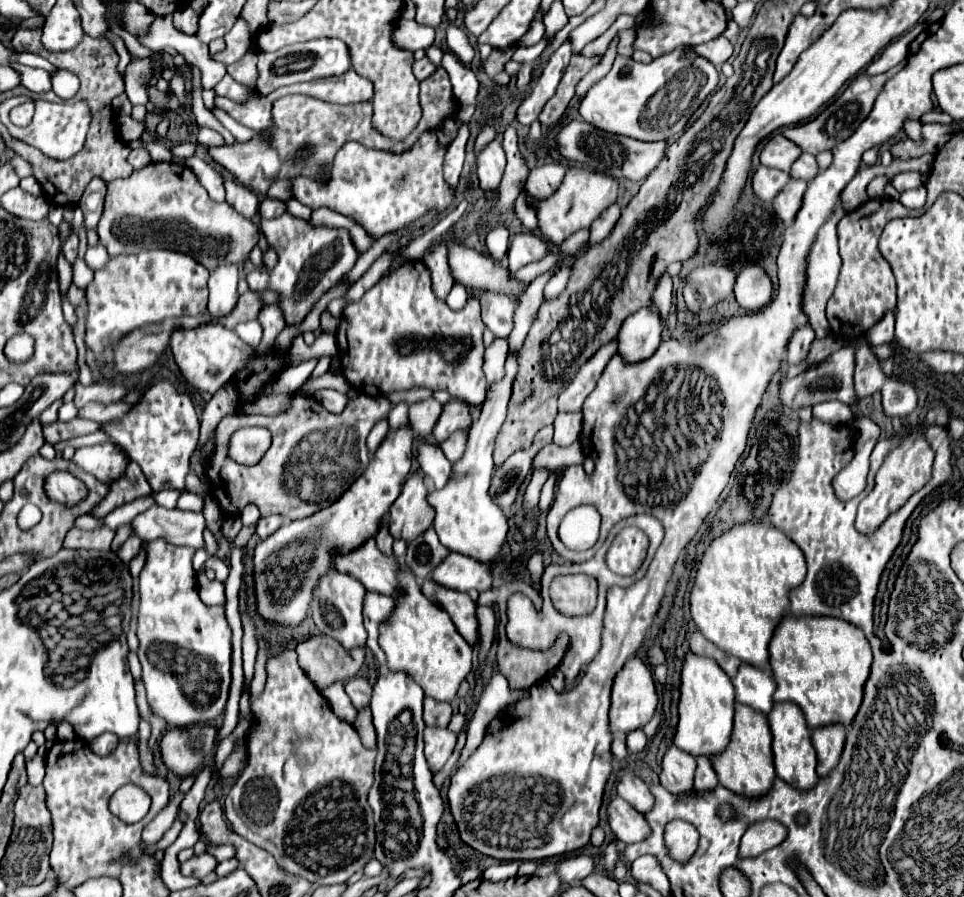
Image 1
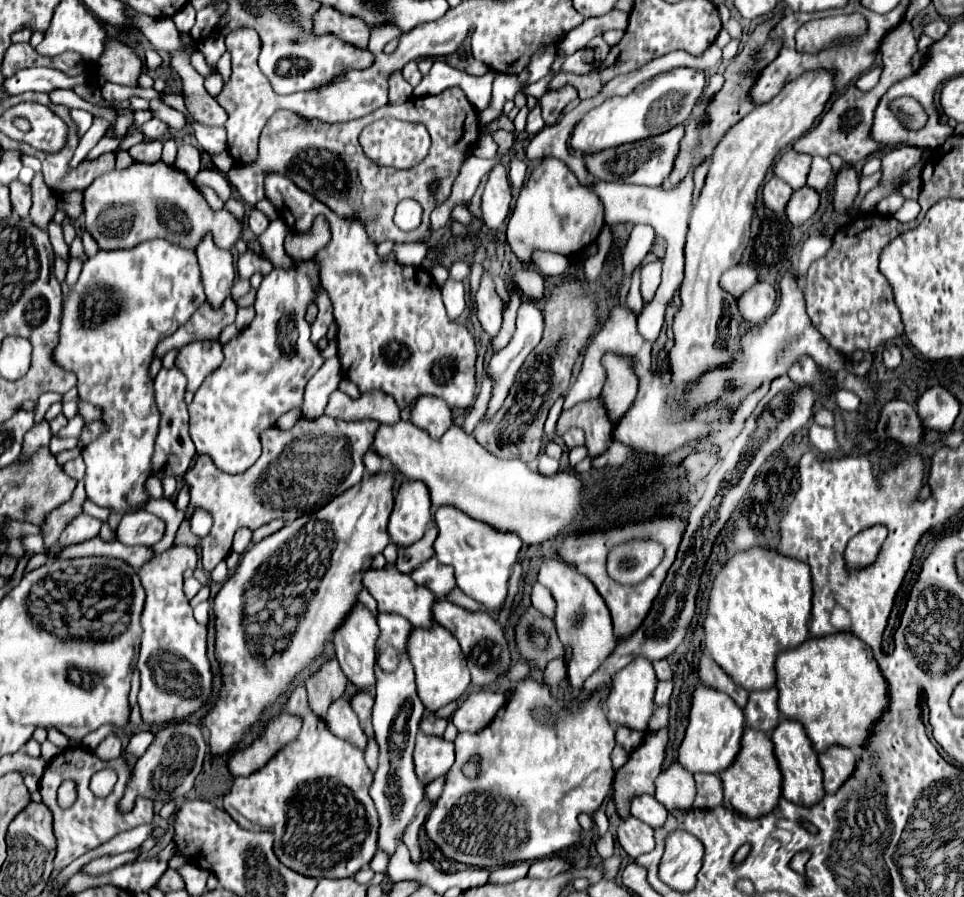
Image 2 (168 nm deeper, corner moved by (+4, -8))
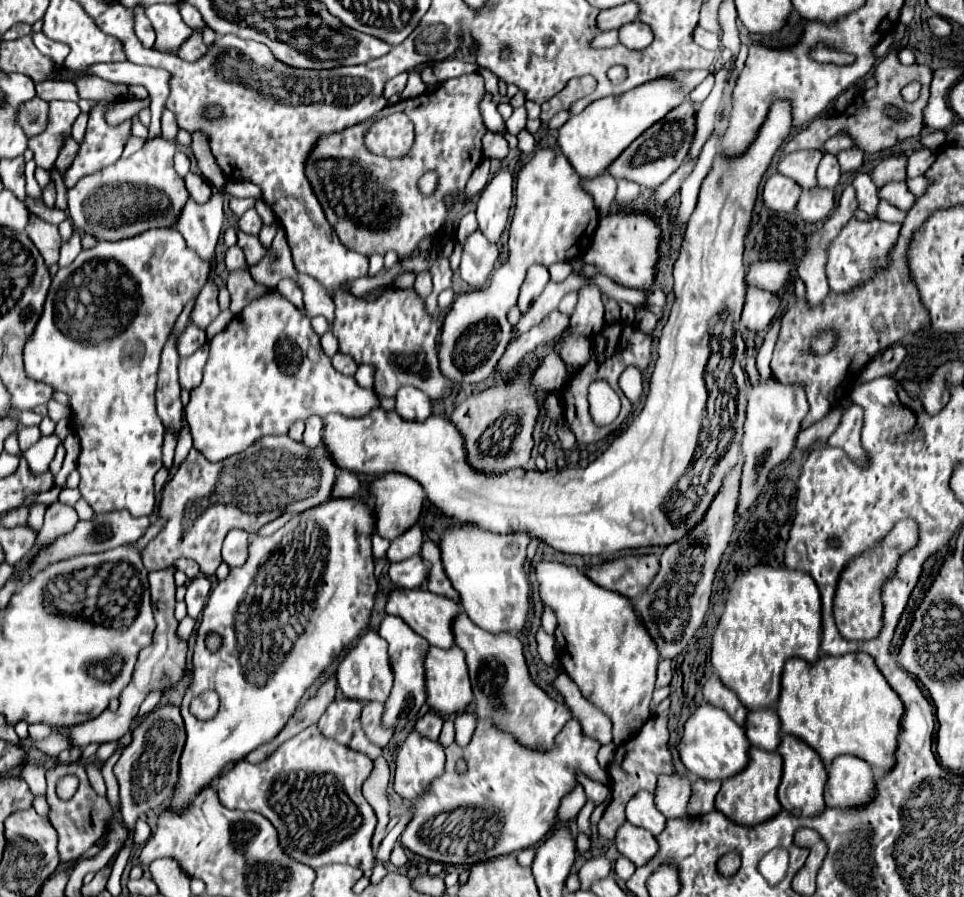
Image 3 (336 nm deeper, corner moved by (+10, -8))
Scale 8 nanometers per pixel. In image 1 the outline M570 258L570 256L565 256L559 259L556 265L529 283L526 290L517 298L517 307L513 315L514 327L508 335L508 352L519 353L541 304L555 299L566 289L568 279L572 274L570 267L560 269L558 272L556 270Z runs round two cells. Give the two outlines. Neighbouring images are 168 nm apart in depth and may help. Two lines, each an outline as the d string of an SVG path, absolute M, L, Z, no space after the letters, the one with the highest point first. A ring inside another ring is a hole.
M565 256L563 259L559 259L556 265L529 283L526 290L517 298L517 307L514 309L513 315L514 327L508 335L508 352L518 354L519 350L522 349L522 345L524 345L524 341L526 341L529 330L534 323L535 315L539 307L542 306L541 304L545 302L544 287L557 273L556 270L570 258L570 256Z
M570 267L560 269L557 273L555 273L544 287L544 301L551 301L558 297L558 295L566 289L566 285L568 285L567 282L568 279L570 279L571 274L572 271Z

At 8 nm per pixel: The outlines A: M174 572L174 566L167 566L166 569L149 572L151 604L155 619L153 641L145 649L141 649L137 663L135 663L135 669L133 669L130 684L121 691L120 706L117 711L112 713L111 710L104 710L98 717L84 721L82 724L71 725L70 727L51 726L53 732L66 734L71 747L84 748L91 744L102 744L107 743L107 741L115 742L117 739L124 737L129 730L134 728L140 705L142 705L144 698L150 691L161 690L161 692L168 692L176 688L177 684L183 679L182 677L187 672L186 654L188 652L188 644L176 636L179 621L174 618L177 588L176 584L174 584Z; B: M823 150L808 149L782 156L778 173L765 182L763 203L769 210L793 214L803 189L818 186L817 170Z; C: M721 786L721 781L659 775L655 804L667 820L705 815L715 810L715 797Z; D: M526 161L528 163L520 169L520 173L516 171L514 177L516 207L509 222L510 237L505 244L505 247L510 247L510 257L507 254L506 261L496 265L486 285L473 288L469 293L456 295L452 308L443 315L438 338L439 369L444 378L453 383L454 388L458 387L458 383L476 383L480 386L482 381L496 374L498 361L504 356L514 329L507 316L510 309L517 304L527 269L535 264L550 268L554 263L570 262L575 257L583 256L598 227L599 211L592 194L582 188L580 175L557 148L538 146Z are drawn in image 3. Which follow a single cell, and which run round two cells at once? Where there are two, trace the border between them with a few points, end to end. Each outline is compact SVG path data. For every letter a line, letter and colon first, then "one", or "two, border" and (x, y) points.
A: one
B: two, border (778, 173), (789, 176), (803, 188)
C: two, border (692, 779), (690, 782), (691, 793), (686, 806), (687, 815)
D: one

